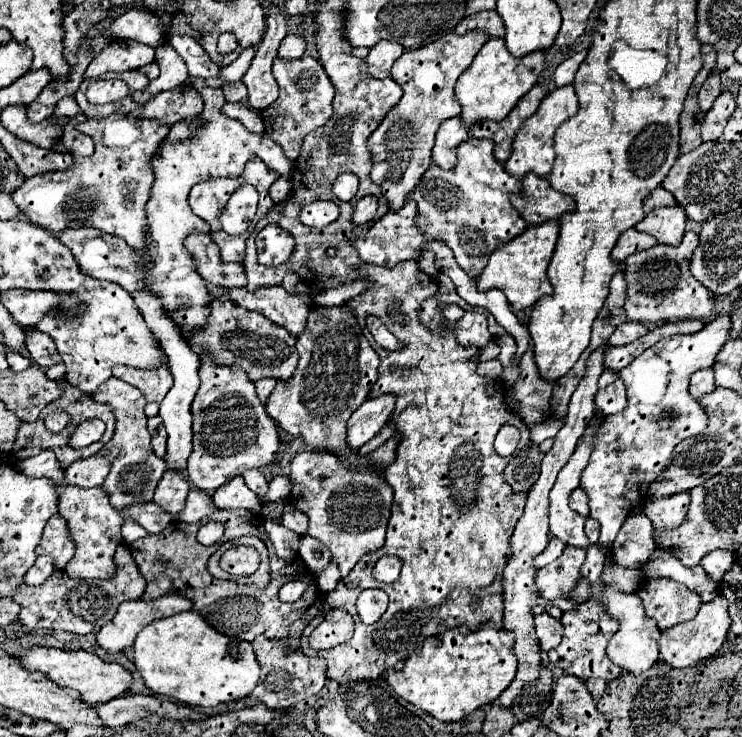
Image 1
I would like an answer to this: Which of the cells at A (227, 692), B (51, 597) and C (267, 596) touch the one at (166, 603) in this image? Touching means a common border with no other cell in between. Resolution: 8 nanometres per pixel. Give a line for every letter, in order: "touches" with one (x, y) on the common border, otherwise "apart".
A: touches (157, 619)
B: touches (116, 611)
C: touches (171, 593)

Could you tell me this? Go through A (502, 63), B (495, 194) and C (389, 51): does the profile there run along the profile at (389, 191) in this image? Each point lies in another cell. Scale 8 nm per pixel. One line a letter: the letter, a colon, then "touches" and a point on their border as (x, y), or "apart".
A: touches (460, 75)
B: touches (420, 180)
C: touches (394, 62)

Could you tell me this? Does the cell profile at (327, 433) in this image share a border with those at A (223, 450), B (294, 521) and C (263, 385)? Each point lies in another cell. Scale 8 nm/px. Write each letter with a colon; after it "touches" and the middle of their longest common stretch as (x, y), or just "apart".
A: touches (271, 417)
B: apart
C: touches (272, 392)

